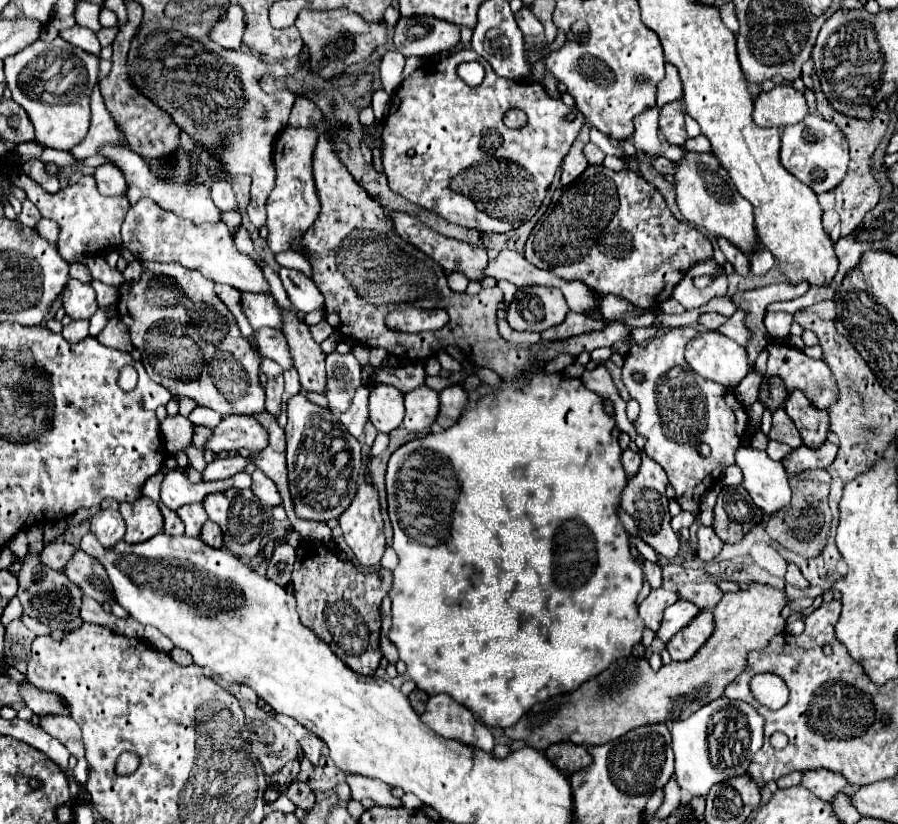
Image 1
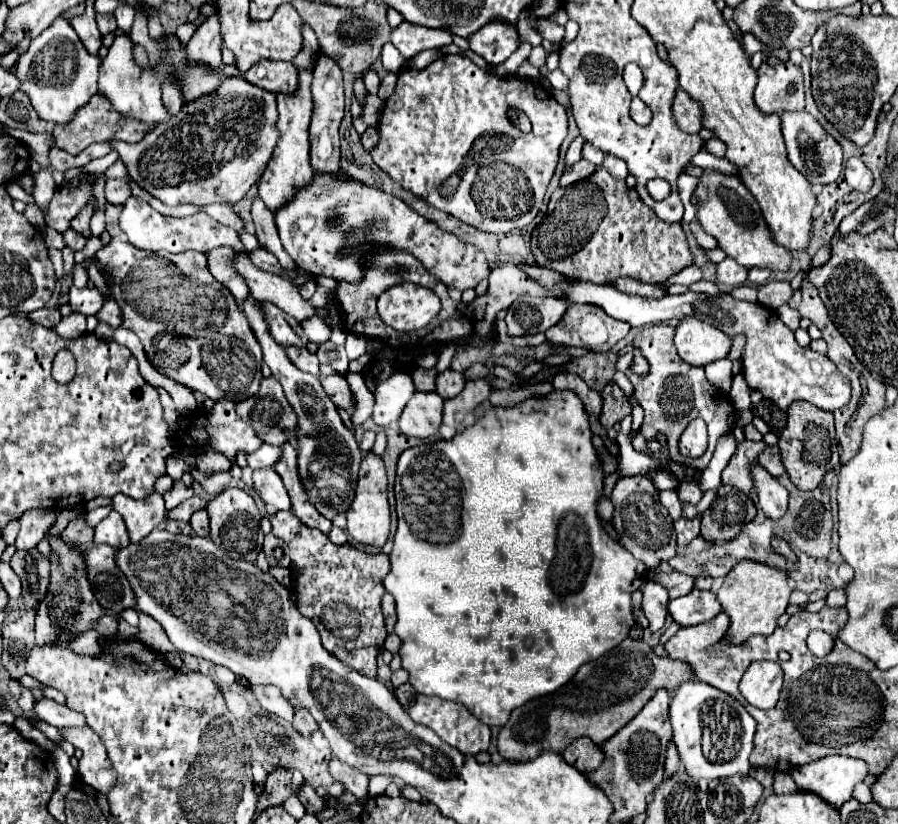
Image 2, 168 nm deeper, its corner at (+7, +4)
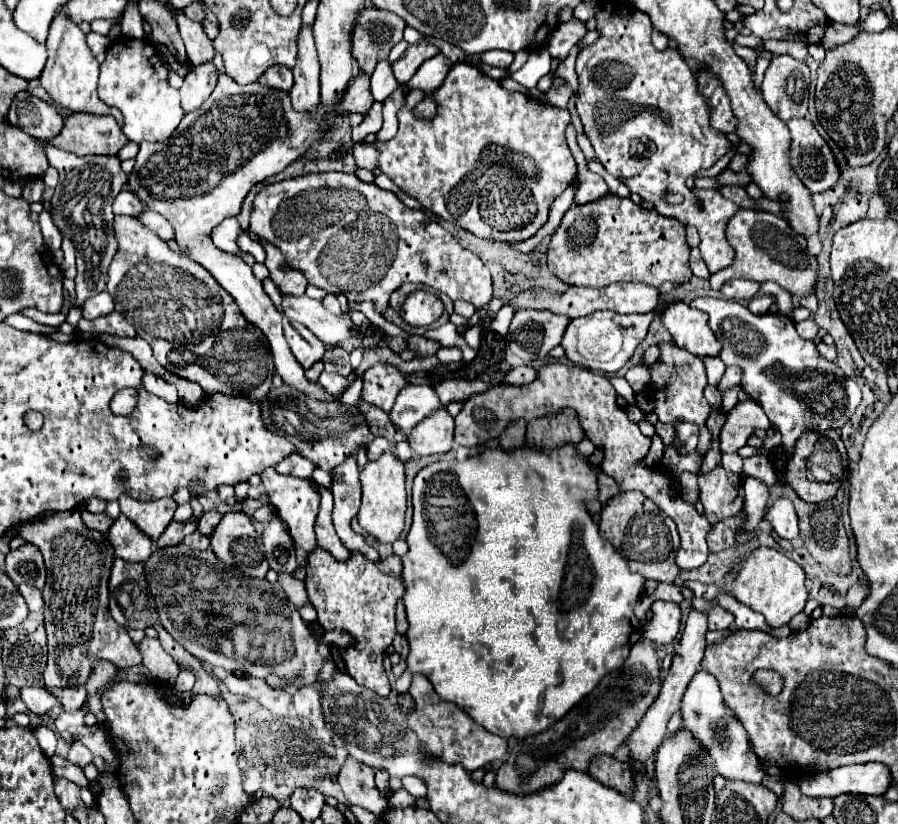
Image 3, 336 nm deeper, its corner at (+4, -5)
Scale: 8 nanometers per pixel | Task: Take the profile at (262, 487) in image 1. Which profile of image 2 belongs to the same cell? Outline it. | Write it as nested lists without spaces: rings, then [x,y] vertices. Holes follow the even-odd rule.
[[[275,469],[253,471],[253,483],[255,483],[255,491],[259,493],[259,497],[265,503],[269,503],[281,511],[291,511],[293,505],[291,505],[289,493],[287,493],[279,473],[275,473]]]

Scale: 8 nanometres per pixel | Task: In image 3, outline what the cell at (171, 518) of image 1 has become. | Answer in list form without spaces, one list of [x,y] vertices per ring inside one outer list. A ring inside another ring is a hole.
[[[194,532],[194,534],[186,536],[182,542],[184,542],[188,548],[196,548],[196,550],[206,550],[206,548],[210,546],[210,538],[202,536],[200,532]]]

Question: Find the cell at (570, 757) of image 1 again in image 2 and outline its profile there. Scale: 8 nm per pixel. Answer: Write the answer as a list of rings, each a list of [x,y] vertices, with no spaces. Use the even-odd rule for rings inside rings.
[[[583,737],[583,739],[573,741],[567,747],[567,751],[563,751],[563,757],[565,757],[567,763],[575,765],[581,773],[593,773],[601,767],[601,763],[605,759],[605,753],[591,739]]]

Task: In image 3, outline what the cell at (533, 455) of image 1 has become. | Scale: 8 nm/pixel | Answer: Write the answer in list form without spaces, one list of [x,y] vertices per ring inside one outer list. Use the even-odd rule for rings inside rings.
[[[568,442],[568,444],[562,444],[560,448],[552,448],[552,450],[536,450],[536,448],[528,448],[528,446],[520,446],[520,448],[514,448],[514,450],[504,450],[504,448],[484,448],[482,452],[478,452],[476,456],[470,456],[466,458],[464,462],[458,462],[458,460],[440,460],[440,462],[434,462],[434,464],[428,464],[426,468],[422,468],[416,478],[414,478],[414,484],[412,484],[412,506],[414,506],[414,516],[412,516],[412,528],[406,536],[406,542],[408,542],[408,552],[402,556],[402,582],[404,582],[404,606],[406,606],[406,616],[408,616],[408,632],[406,632],[406,640],[410,644],[410,654],[406,658],[406,664],[408,664],[408,672],[412,674],[426,674],[426,678],[430,678],[432,686],[434,686],[434,692],[438,692],[438,696],[442,700],[448,700],[448,702],[454,702],[460,710],[466,710],[466,714],[470,714],[470,718],[474,718],[474,722],[478,722],[480,726],[486,726],[486,730],[502,736],[502,738],[524,738],[524,736],[530,736],[530,734],[538,734],[542,730],[546,730],[550,724],[554,724],[556,720],[560,720],[576,702],[580,702],[588,692],[592,692],[596,688],[596,684],[600,682],[600,678],[616,668],[622,666],[622,662],[628,658],[628,650],[634,642],[640,640],[642,636],[642,624],[638,622],[638,618],[634,616],[634,604],[638,602],[642,590],[644,590],[644,582],[646,578],[642,578],[642,574],[634,574],[628,570],[628,562],[616,554],[616,550],[610,546],[610,542],[606,542],[600,534],[598,534],[598,525],[592,519],[592,515],[588,512],[586,504],[596,500],[598,498],[598,478],[596,478],[596,472],[590,468],[588,464],[588,458],[578,454],[576,450],[576,444],[574,442]]]

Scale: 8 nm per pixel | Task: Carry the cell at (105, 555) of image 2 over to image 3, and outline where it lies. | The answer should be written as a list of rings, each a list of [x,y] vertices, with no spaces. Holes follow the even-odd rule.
[[[116,558],[110,570],[110,616],[124,628],[146,628],[158,622],[156,606],[150,606],[150,592],[142,564]]]

